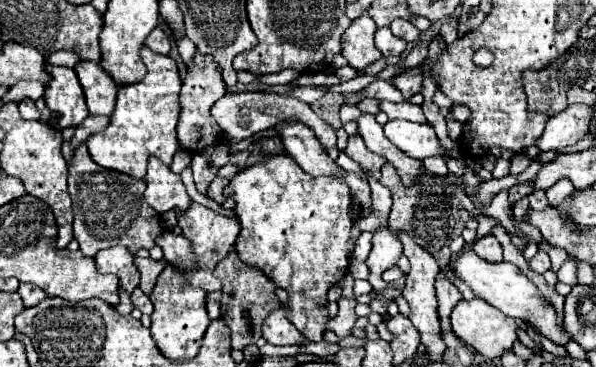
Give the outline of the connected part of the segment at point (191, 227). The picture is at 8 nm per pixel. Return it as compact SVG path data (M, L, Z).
M192 203L188 211L178 213L178 225L180 225L180 229L182 229L182 235L192 241L194 251L196 251L196 255L198 255L198 265L200 265L200 269L196 269L196 271L184 271L184 269L180 269L180 271L186 275L186 279L188 279L190 285L200 287L200 289L210 291L210 293L212 293L212 291L220 291L220 289L222 289L222 283L212 275L212 271L214 271L216 263L218 263L220 259L224 259L226 253L234 247L234 241L236 241L236 237L238 237L238 233L240 233L240 223L238 223L238 219L236 219L236 217L220 215L220 213L208 209L208 207L204 207L204 205L200 205L200 203Z

